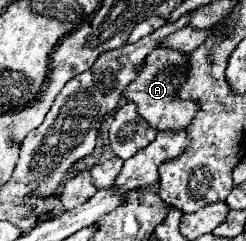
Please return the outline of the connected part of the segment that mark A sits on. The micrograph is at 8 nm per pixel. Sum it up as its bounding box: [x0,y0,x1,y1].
[124,47,200,131]

